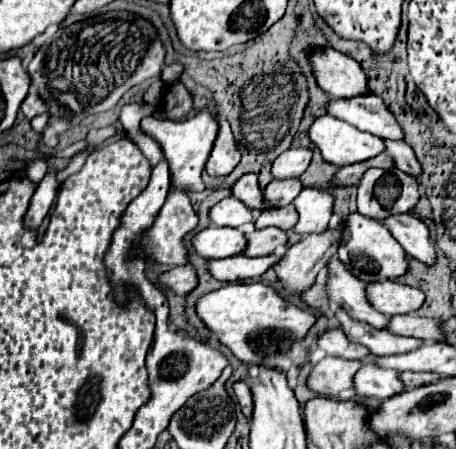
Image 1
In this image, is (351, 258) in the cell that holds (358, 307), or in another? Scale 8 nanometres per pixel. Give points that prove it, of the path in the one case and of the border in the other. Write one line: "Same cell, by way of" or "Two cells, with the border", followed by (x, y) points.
Two cells, with the border (336, 258), (348, 269), (350, 274), (353, 274), (358, 280), (362, 280), (367, 285)

